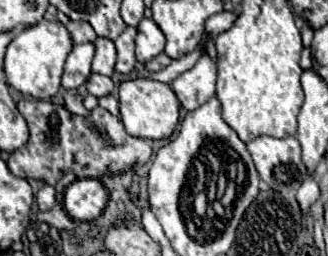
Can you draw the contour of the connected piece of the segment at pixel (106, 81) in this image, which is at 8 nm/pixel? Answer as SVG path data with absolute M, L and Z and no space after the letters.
M91 73L89 79L87 79L87 83L85 83L85 87L87 87L87 91L89 91L91 95L95 95L95 97L103 97L103 95L109 95L109 93L113 91L115 85L113 85L113 81L111 81L109 77Z

